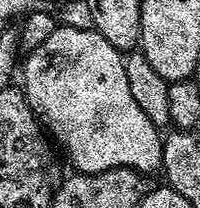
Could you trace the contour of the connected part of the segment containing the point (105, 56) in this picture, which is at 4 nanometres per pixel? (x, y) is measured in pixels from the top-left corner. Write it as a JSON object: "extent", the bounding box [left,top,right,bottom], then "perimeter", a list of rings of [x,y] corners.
{"extent":[20,24,163,176],"perimeter":[[[62,24],[40,48],[29,51],[25,57],[26,67],[20,70],[21,89],[49,137],[66,149],[77,173],[132,168],[150,176],[161,167],[163,139],[159,127],[144,116],[128,89],[123,51],[112,48],[95,29],[81,30]]]}

